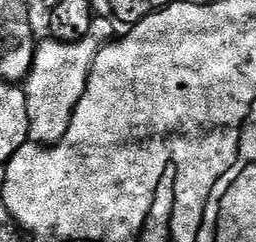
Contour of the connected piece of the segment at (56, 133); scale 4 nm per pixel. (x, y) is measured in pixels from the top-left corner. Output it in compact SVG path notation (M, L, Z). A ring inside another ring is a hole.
M94 17L91 32L83 40L74 42L38 41L33 52L33 66L23 83L27 96L29 141L42 146L54 146L61 140L71 124L71 116L87 88L91 64L95 56L114 37L112 17Z

